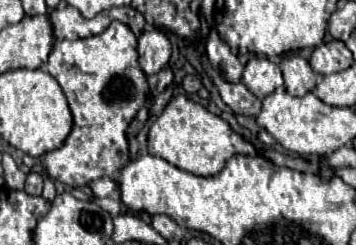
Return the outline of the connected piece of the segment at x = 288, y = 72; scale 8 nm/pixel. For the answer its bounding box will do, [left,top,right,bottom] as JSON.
[281,55,319,97]

